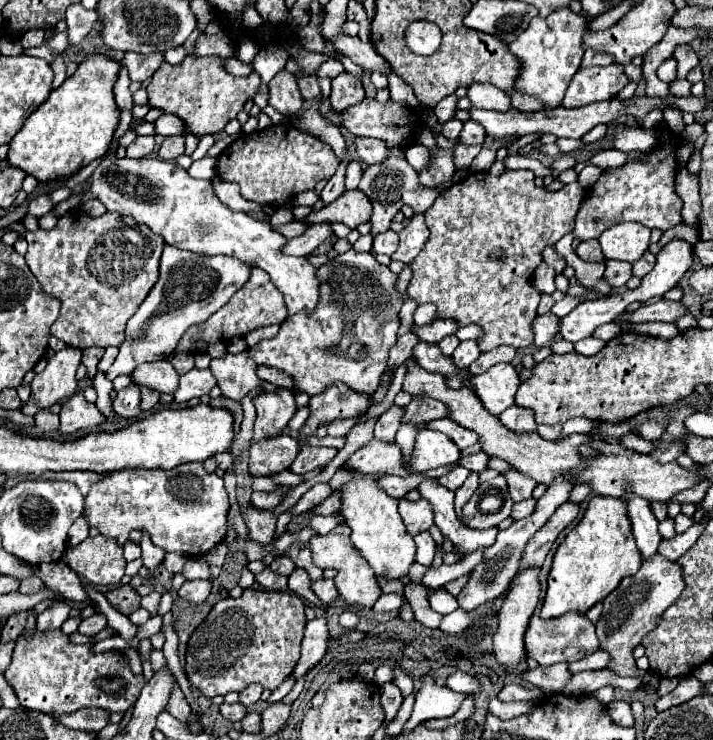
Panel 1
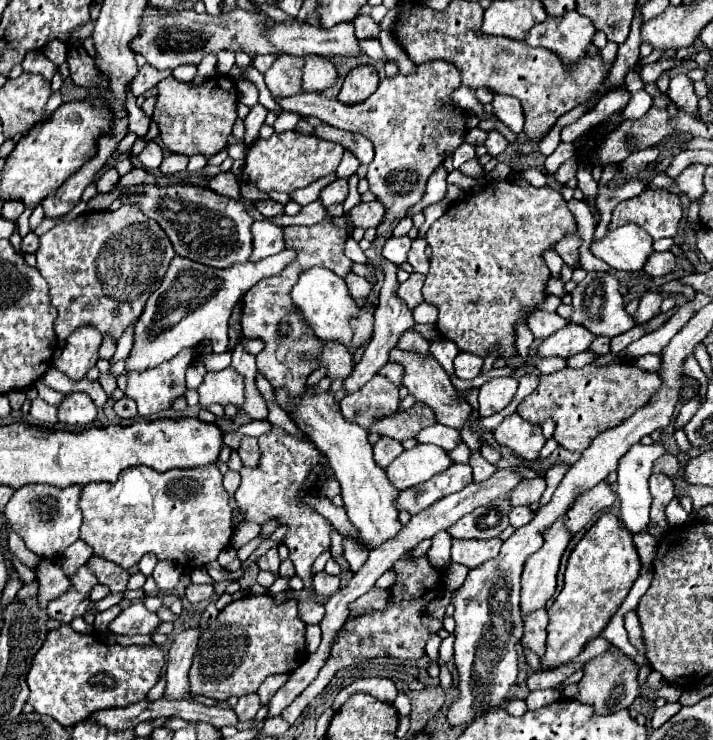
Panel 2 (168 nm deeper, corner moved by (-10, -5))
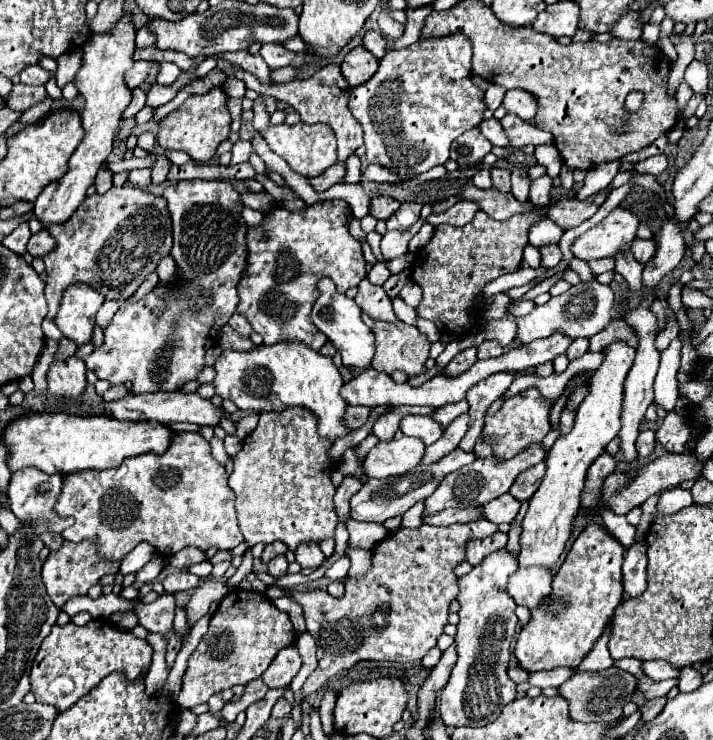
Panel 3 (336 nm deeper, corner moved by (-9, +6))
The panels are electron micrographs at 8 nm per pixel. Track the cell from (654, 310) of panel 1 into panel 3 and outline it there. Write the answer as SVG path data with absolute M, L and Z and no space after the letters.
M597 279L581 281L579 285L573 285L567 293L563 293L559 297L551 297L545 305L535 307L527 317L519 317L515 345L527 345L535 339L549 337L555 331L567 333L573 339L591 337L591 335L603 331L611 323L613 303L615 303L615 293L613 293L611 285L603 285Z

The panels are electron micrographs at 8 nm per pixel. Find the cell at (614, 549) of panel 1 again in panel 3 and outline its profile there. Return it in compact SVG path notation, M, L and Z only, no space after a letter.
M591 521L581 531L581 535L573 543L571 551L567 553L565 563L561 565L561 569L553 577L551 595L545 599L543 605L539 605L539 609L531 611L529 625L523 627L519 633L519 639L515 645L515 657L525 671L535 673L535 671L547 671L547 669L555 669L555 667L577 667L581 663L581 659L591 651L595 641L601 637L607 621L613 617L617 605L621 603L621 597L623 597L623 573L621 573L623 557L625 557L625 547L599 523Z

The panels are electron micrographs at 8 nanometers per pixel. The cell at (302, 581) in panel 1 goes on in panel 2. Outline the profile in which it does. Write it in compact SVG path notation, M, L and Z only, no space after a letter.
M272 428L268 434L258 438L260 446L260 462L254 468L240 468L240 486L236 490L236 504L244 514L246 522L264 524L268 520L278 520L280 526L288 526L288 532L282 538L282 544L290 550L290 560L294 562L296 574L304 580L304 588L314 592L312 588L312 564L314 560L330 548L330 532L332 524L316 510L312 510L302 498L300 492L306 484L306 478L320 464L320 452L310 440L302 440L298 436L288 434L282 428Z

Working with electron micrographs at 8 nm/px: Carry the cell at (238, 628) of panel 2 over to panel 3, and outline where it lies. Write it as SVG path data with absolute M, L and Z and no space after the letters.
M229 591L219 603L217 613L211 617L209 631L201 637L197 649L189 657L183 675L183 689L177 703L185 709L207 703L207 699L221 689L233 685L247 685L263 675L279 649L295 643L295 631L285 611L279 611L263 593L257 591Z

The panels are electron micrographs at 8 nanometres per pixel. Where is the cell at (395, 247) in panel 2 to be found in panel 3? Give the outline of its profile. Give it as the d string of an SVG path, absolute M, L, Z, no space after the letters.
M419 219L417 223L413 223L405 231L387 231L383 235L383 239L381 239L381 253L383 253L383 257L389 261L389 259L395 259L395 257L405 255L411 237L421 229L421 225L423 225L423 221Z

